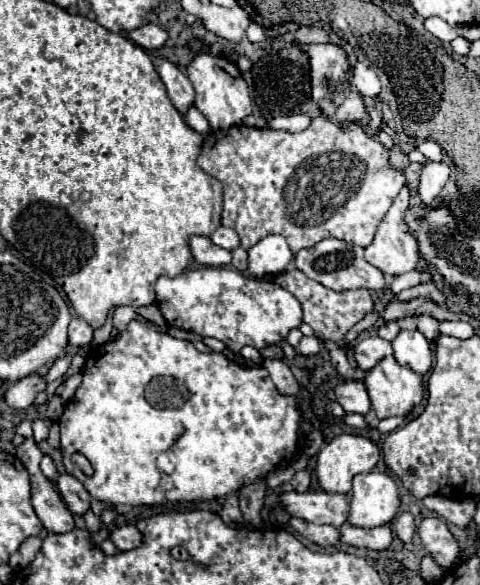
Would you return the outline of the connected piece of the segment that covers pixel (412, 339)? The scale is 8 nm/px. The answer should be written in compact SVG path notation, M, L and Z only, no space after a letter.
M400 329L400 333L392 339L394 359L410 367L412 371L424 375L432 367L432 349L428 339L418 329Z

